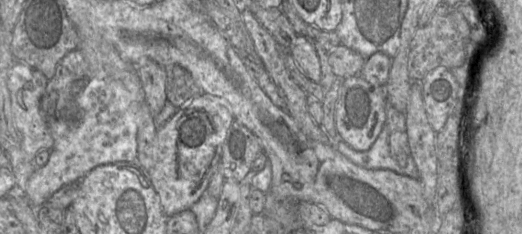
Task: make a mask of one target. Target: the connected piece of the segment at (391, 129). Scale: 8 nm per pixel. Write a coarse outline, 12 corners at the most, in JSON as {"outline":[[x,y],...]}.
{"outline":[[387,105],[384,127],[367,151],[343,140],[335,149],[368,169],[419,179],[406,115]]}

